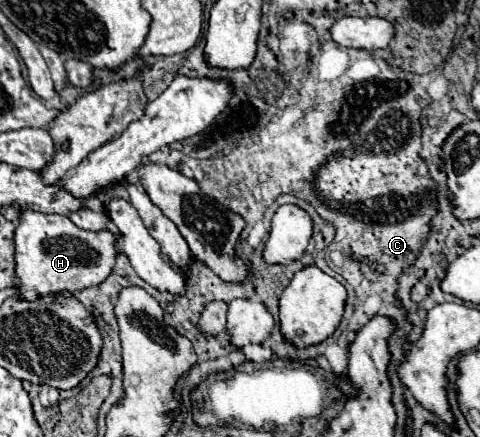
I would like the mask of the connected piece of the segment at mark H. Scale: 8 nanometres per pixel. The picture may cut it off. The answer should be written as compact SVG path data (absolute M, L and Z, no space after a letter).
M24 209L16 227L16 287L22 299L36 295L56 295L60 291L74 293L90 285L102 283L116 263L118 235L112 231L84 231L70 217L56 213L40 213Z

